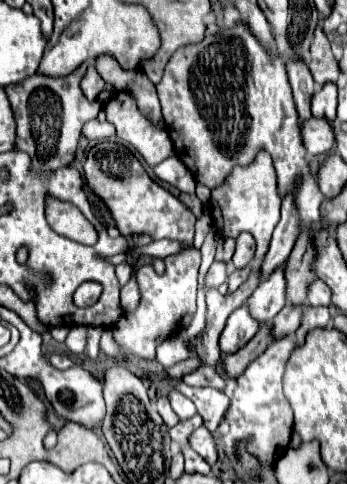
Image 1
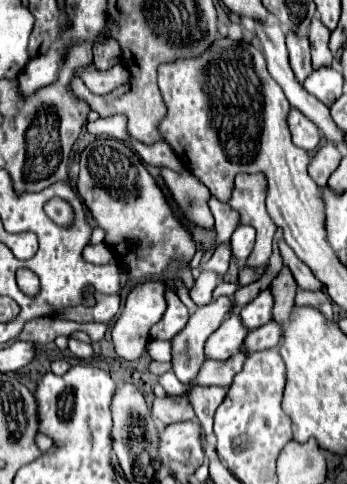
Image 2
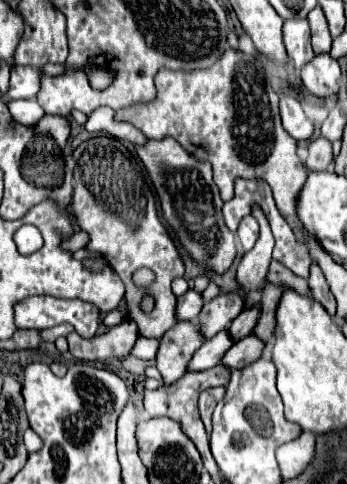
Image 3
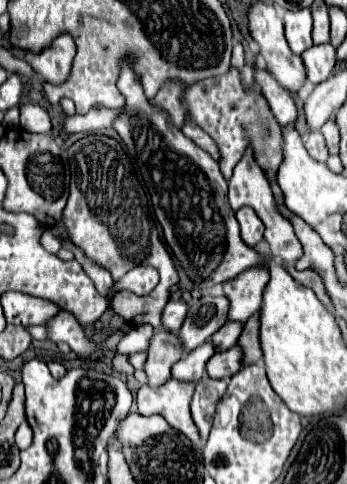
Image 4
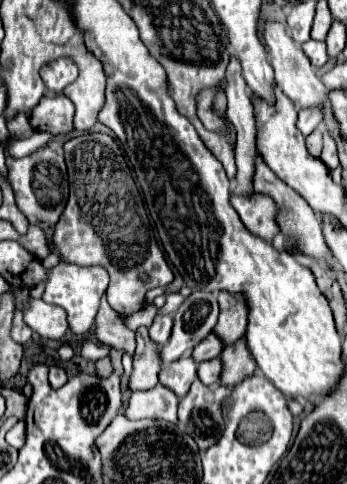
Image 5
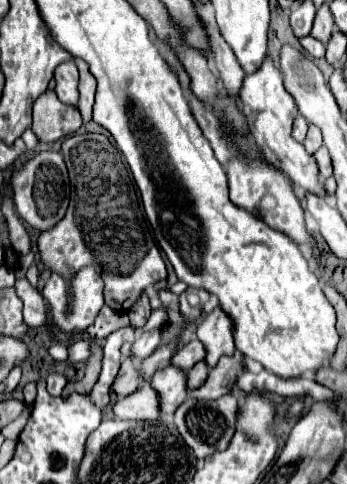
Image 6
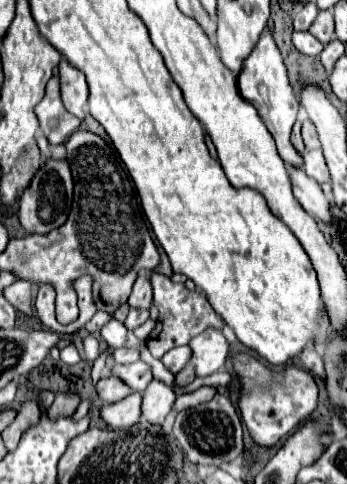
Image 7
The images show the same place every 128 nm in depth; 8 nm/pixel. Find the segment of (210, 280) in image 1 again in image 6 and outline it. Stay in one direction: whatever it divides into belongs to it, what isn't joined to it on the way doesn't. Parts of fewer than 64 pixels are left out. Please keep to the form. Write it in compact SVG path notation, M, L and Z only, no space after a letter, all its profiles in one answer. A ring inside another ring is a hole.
M162 328L142 332L138 336L138 340L132 344L132 356L138 358L138 360L144 360L160 346L160 342L162 342Z

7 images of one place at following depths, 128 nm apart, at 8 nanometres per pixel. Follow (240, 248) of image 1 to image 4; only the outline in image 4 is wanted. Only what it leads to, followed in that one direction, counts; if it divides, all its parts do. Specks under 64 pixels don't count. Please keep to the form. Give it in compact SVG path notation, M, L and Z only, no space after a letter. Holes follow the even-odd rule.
M240 208L236 212L236 220L240 224L240 236L248 246L256 246L262 240L264 234L264 224L262 220L256 216L256 212L252 208Z

